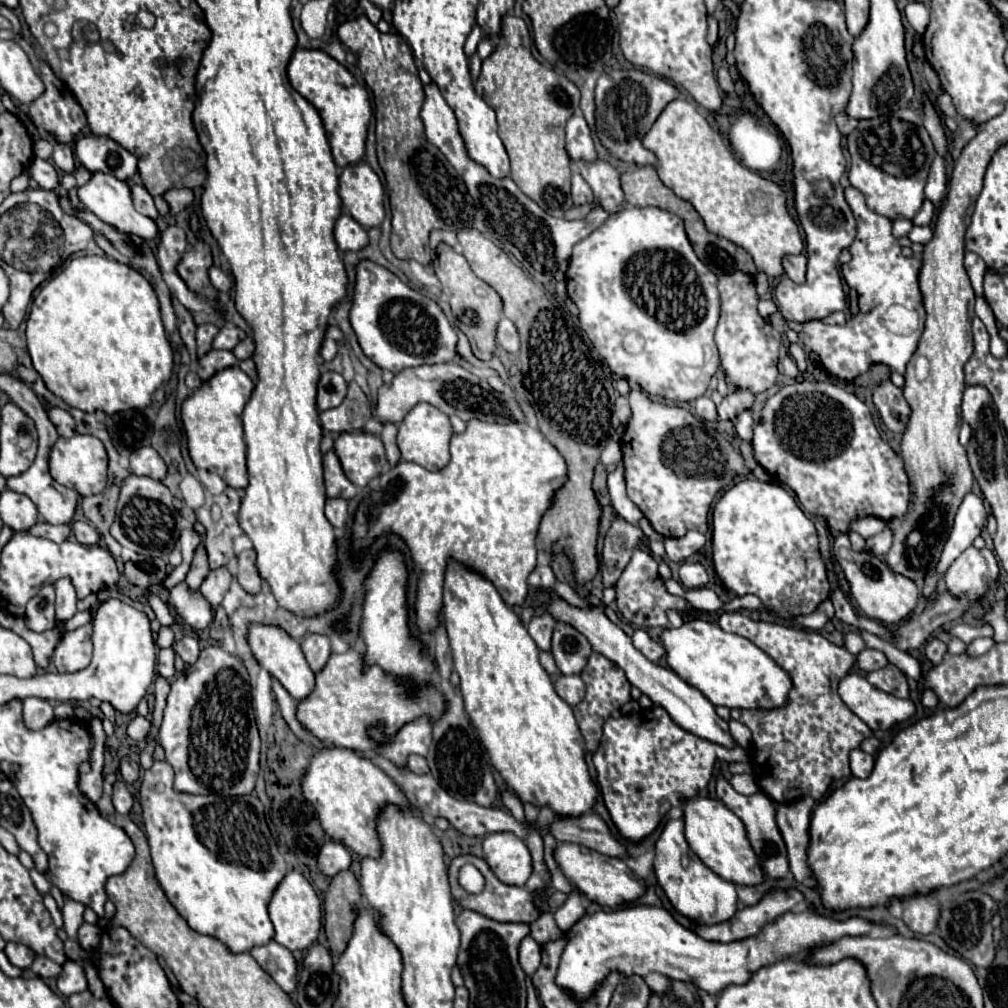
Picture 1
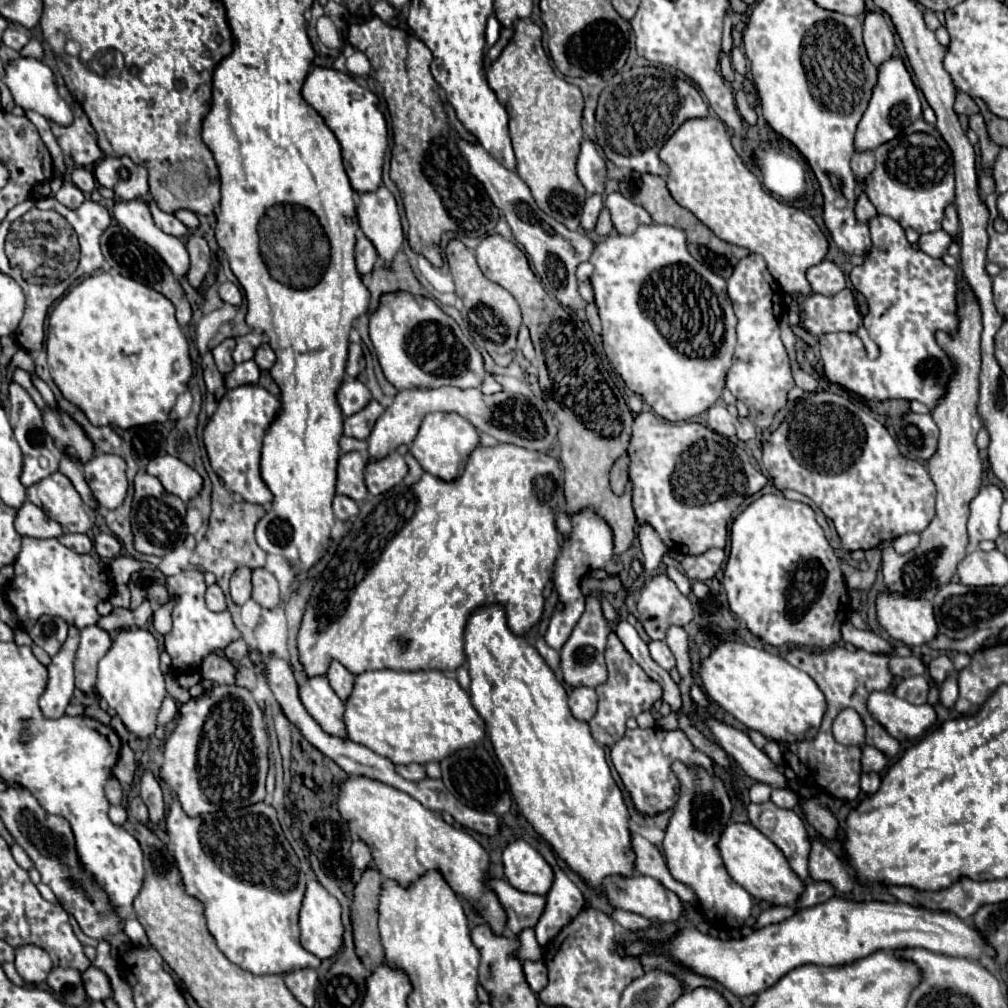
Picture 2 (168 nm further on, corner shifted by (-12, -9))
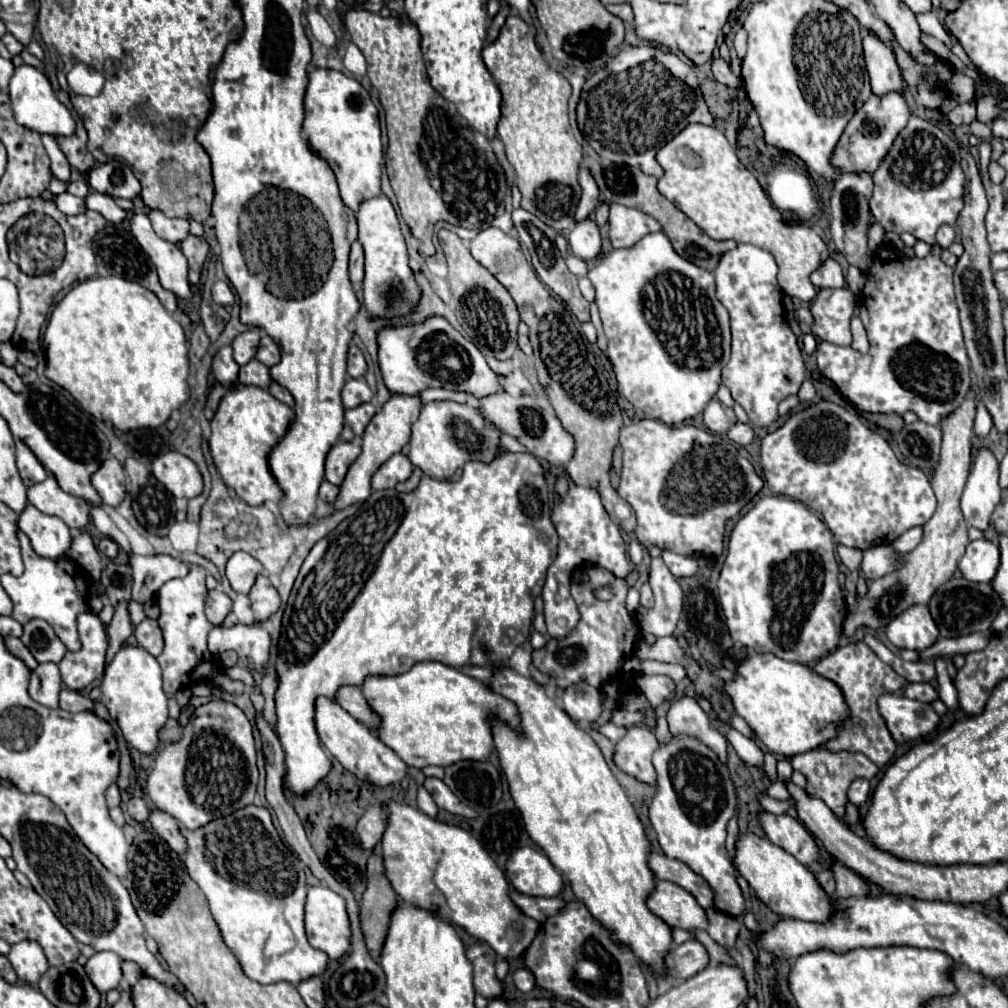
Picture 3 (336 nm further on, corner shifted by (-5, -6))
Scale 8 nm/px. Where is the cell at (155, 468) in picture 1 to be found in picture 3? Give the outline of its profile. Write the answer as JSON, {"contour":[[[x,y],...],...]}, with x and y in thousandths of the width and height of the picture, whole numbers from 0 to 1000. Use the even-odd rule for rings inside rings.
{"contour":[[[164,448],[150,458],[150,470],[174,492],[193,494],[201,488],[201,476],[191,456],[178,448]]]}

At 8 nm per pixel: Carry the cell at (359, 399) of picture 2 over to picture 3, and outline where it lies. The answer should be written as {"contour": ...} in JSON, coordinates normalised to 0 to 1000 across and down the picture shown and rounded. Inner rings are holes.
{"contour":[[[346,375],[344,381],[340,383],[340,389],[338,389],[338,395],[340,395],[340,405],[352,405],[360,399],[366,399],[368,397],[368,387],[366,383],[362,381],[362,377],[356,377],[356,375]]]}

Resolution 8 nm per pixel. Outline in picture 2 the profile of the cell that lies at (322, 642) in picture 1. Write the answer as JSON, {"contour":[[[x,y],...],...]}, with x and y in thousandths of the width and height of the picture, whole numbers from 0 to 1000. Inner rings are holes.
{"contour":[[[329,658],[323,672],[327,676],[327,682],[333,686],[333,689],[339,695],[343,695],[351,682],[351,670],[347,670],[347,666],[343,666],[343,662],[339,662],[337,658]]]}

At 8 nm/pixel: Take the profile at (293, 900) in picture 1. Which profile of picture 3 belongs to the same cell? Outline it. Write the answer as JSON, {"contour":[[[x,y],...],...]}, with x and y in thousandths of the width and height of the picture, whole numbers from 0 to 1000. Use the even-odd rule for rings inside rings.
{"contour":[[[322,877],[316,879],[307,879],[305,881],[305,895],[303,895],[303,923],[307,937],[318,944],[322,944],[328,952],[338,950],[346,942],[346,911],[342,905],[342,893],[326,883]]]}

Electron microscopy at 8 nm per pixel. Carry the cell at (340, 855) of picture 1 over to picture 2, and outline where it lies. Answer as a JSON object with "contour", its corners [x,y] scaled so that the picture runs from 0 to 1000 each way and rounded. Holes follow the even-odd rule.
{"contour":[[[353,832],[351,836],[349,836],[349,852],[351,852],[351,860],[355,860],[355,862],[363,862],[365,860],[365,856],[369,854],[369,844],[367,844],[367,840],[361,836],[361,834],[357,834],[357,832]]]}

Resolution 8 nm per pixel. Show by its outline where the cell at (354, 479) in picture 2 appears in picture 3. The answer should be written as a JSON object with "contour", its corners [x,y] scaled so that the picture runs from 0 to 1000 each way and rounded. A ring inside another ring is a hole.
{"contour":[[[348,437],[348,438],[334,438],[326,450],[324,450],[324,458],[322,458],[322,474],[328,480],[338,482],[338,478],[342,476],[342,470],[348,462],[348,458],[356,452],[358,448],[358,438],[356,437]]]}

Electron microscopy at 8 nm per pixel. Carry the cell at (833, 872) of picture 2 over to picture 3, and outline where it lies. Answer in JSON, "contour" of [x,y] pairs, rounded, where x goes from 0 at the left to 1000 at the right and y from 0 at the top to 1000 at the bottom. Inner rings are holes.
{"contour":[[[826,855],[824,865],[826,865],[826,871],[830,875],[828,889],[842,891],[842,889],[858,889],[862,885],[860,875],[852,867],[848,867],[840,859],[836,859],[834,855]]]}

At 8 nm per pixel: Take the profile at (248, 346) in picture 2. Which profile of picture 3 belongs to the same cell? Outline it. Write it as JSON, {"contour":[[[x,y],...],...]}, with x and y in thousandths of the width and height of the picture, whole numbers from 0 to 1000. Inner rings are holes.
{"contour":[[[251,325],[251,327],[245,327],[245,329],[239,329],[233,337],[231,337],[231,355],[237,363],[245,361],[247,357],[253,355],[253,349],[255,349],[255,341],[257,341],[257,327]]]}

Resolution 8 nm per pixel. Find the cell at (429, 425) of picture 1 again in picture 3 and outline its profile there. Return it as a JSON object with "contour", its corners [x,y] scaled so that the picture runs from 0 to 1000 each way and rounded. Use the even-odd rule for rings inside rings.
{"contour":[[[426,399],[418,405],[406,437],[406,456],[432,476],[447,476],[449,470],[465,456],[487,458],[495,448],[497,429],[485,421],[467,401]]]}

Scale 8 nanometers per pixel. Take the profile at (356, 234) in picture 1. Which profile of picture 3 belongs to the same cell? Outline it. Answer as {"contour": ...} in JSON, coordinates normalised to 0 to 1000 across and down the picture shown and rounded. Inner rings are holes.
{"contour":[[[352,238],[348,242],[348,254],[346,254],[346,274],[348,274],[348,280],[352,286],[356,286],[360,280],[360,270],[362,270],[360,260],[362,260],[360,244],[356,242],[356,238]]]}

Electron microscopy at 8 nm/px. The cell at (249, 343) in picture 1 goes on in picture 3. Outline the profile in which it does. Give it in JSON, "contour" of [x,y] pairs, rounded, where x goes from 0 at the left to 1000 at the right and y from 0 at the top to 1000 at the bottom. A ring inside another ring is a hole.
{"contour":[[[259,329],[259,339],[257,339],[257,347],[255,347],[255,353],[253,353],[257,359],[261,359],[263,363],[271,363],[277,359],[279,351],[277,351],[277,343],[263,331]]]}

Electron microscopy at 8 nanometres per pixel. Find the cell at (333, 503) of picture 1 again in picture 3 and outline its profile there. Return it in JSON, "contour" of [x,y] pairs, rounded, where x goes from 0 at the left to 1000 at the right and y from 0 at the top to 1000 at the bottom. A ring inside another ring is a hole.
{"contour":[[[320,476],[318,484],[316,484],[316,494],[318,494],[318,498],[330,500],[330,498],[334,496],[334,492],[336,492],[336,482],[332,482],[332,480]]]}

